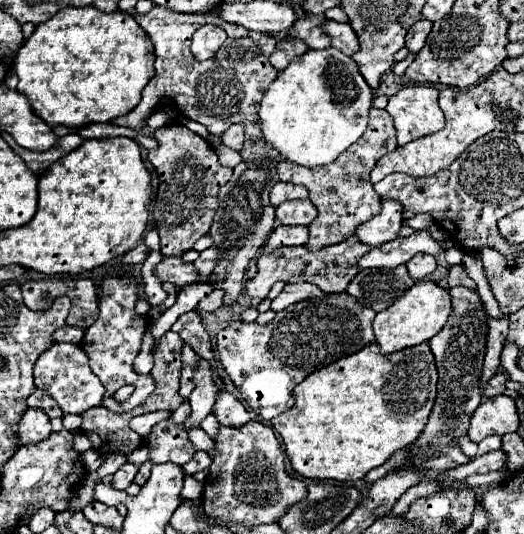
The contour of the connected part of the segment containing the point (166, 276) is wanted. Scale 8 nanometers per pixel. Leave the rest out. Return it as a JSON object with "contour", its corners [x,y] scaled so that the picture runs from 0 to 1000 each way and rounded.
{"contour":[[[315,481],[296,504],[292,511],[303,519],[303,526],[323,526],[334,537],[349,537],[361,530],[376,526],[376,507],[368,504],[368,496],[349,493],[349,485],[342,481]]]}

